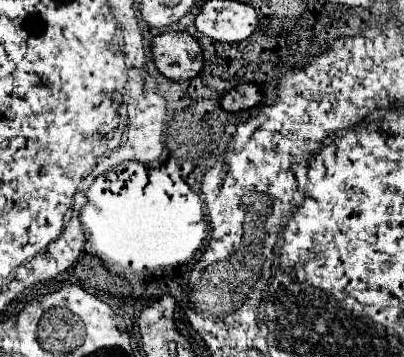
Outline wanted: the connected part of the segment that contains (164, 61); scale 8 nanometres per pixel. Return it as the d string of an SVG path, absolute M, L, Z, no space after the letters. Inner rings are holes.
M162 32L158 36L152 38L152 56L154 56L154 64L158 68L160 74L164 74L168 80L190 80L194 76L198 76L198 72L202 70L202 48L200 44L188 36L186 32ZM190 52L196 52L198 58L190 58Z

